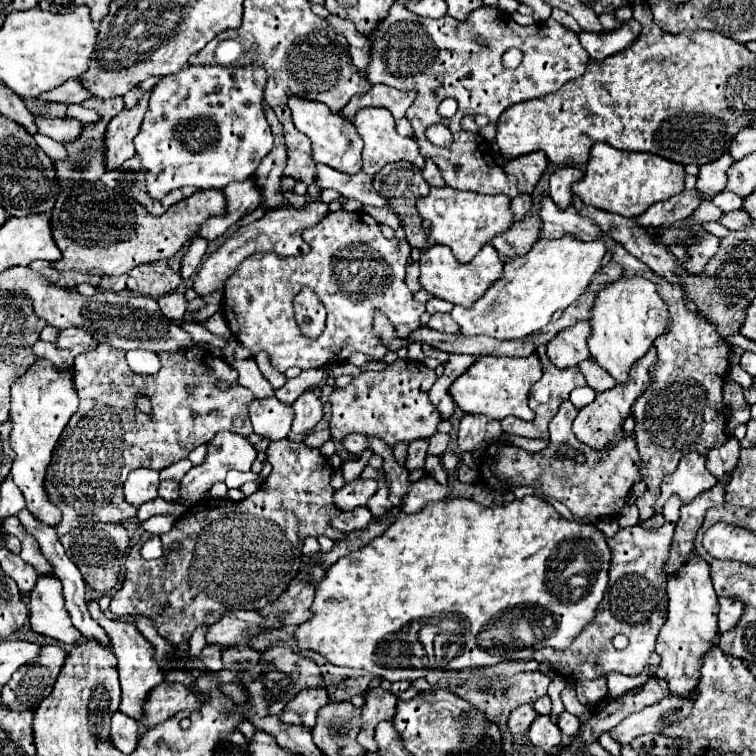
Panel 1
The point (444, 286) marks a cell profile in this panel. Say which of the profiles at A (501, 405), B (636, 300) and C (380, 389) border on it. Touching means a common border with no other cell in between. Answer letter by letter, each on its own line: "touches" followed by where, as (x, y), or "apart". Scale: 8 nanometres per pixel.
A: apart
B: apart
C: apart

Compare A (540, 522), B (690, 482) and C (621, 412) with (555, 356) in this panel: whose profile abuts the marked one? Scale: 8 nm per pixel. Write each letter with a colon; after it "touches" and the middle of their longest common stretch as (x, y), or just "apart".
A: apart
B: apart
C: apart

